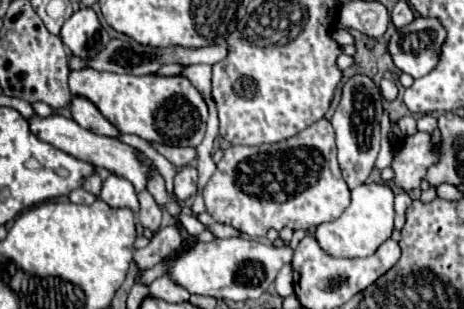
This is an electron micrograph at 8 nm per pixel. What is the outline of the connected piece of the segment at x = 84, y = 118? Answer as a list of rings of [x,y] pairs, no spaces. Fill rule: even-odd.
[[[72,95],[68,109],[72,113],[72,119],[78,125],[82,125],[84,129],[90,129],[94,133],[108,135],[108,137],[114,137],[118,133],[118,129],[110,121],[106,121],[106,117],[102,117],[102,113],[96,109],[96,105],[92,101],[88,101],[86,97]]]

